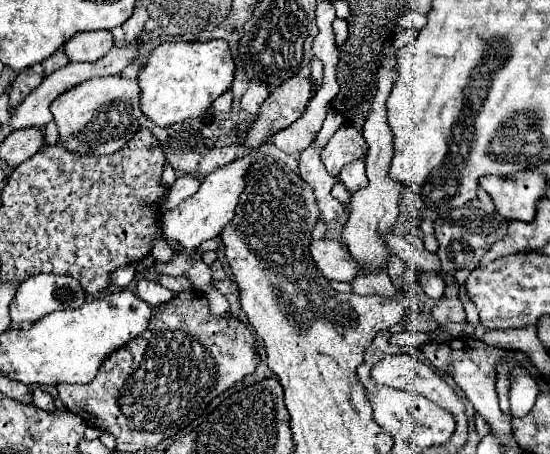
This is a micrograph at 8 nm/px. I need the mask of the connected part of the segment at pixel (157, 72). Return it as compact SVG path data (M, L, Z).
M224 39L208 43L162 43L150 53L138 77L142 89L142 113L148 115L158 127L170 127L184 119L202 117L208 113L210 105L230 89L234 71L236 63L228 41Z

